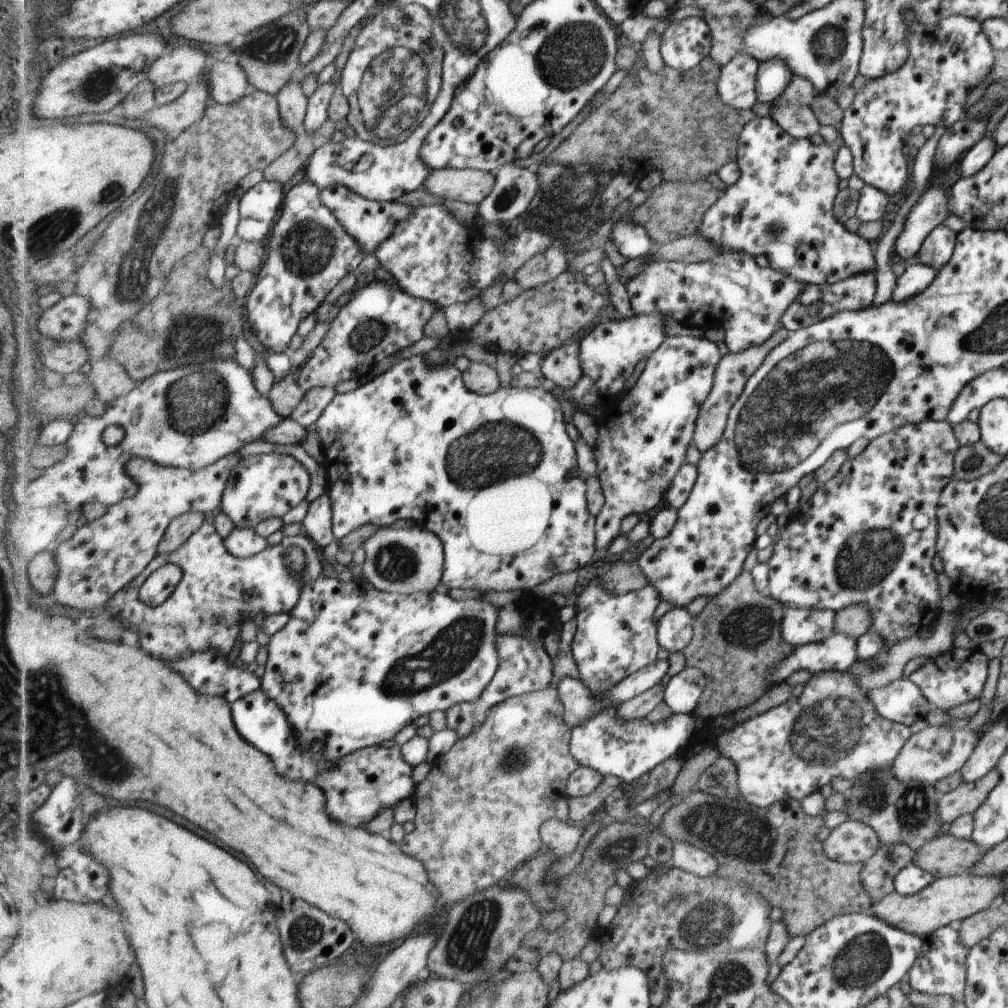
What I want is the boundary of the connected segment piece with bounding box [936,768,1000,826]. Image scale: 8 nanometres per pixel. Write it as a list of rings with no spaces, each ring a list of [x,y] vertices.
[[[993,768],[981,780],[972,783],[962,780],[959,786],[943,794],[939,798],[936,810],[940,824],[946,826],[958,816],[977,810],[989,791],[997,784],[999,777],[998,770]]]

